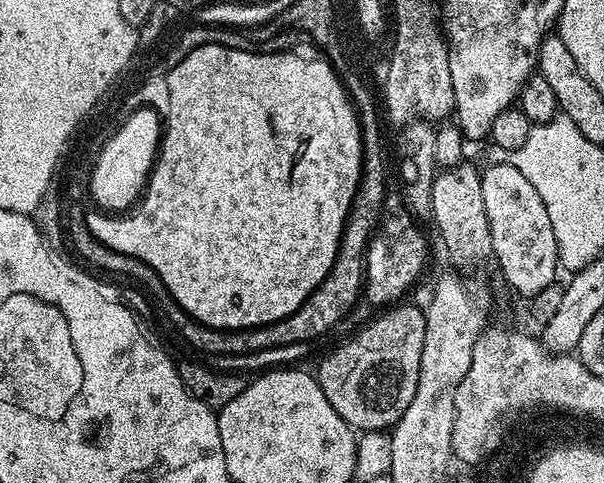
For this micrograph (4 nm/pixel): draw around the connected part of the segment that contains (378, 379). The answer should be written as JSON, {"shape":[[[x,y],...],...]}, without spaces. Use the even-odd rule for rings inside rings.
{"shape":[[[412,303],[400,306],[385,310],[381,319],[366,324],[357,335],[338,344],[314,371],[326,401],[334,405],[334,413],[360,433],[387,432],[395,427],[418,388],[427,321],[420,307]]]}

